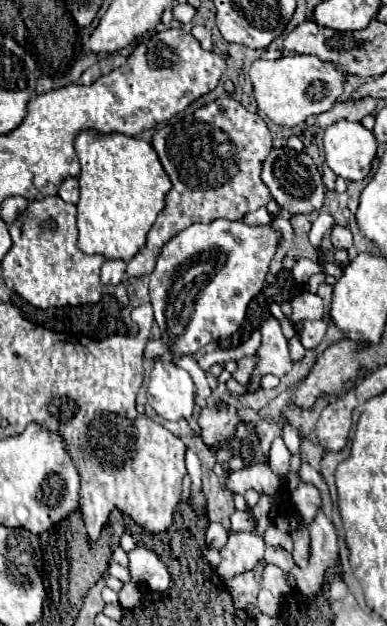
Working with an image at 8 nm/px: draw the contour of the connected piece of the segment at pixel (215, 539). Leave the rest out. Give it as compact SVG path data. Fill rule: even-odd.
M211 523L211 525L207 527L207 545L219 549L219 547L225 543L225 537L227 537L227 535L229 535L229 533L223 529L223 525Z

